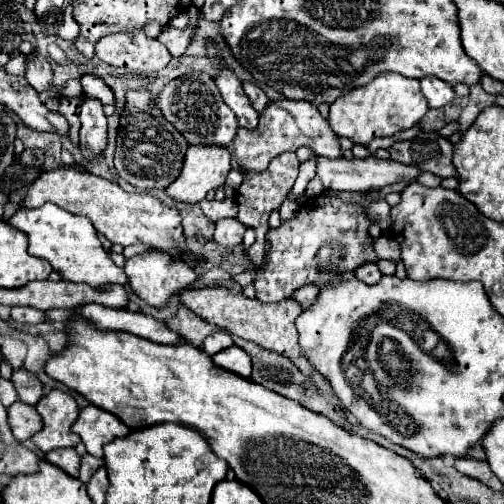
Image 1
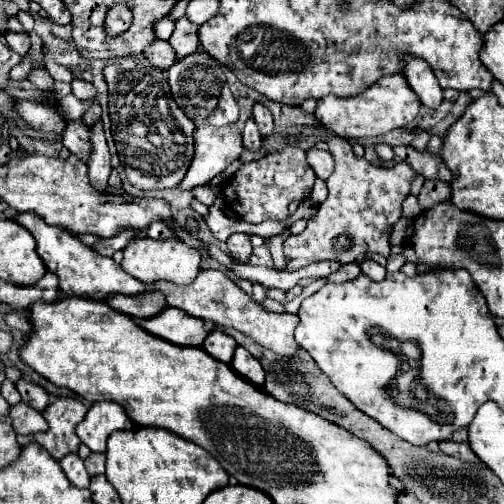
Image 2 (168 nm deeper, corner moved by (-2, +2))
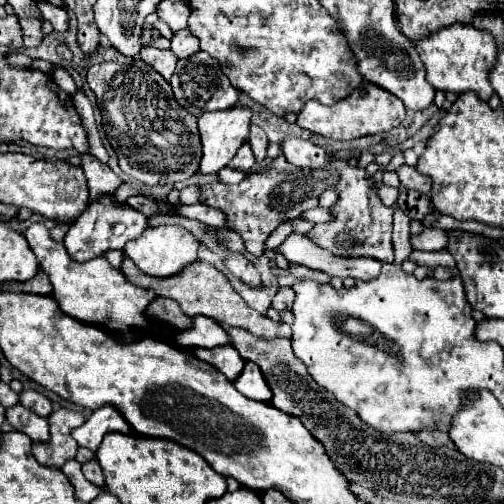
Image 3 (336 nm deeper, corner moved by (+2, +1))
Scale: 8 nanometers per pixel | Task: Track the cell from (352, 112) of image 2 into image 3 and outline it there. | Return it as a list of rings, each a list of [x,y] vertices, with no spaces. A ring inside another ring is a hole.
[[[363,81],[359,85],[359,89],[355,89],[349,97],[345,97],[343,101],[337,101],[335,105],[327,107],[321,105],[319,101],[307,101],[305,107],[297,113],[297,125],[321,135],[325,139],[335,139],[335,141],[349,141],[349,139],[357,139],[357,137],[365,137],[365,135],[377,135],[377,133],[385,133],[397,125],[401,125],[401,121],[405,119],[405,107],[403,103],[387,93],[385,89],[379,89],[373,83]]]

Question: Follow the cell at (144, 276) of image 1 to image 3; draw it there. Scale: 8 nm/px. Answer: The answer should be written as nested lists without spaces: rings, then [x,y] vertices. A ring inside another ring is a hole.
[[[159,225],[159,227],[147,227],[137,239],[129,241],[123,251],[143,273],[153,277],[171,277],[197,259],[197,249],[199,239],[191,231],[179,225]]]

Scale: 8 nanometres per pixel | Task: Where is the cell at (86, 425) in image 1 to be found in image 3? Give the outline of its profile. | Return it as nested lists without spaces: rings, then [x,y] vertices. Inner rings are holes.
[[[107,405],[107,407],[95,409],[89,415],[89,419],[81,427],[77,427],[71,435],[73,435],[73,439],[81,447],[87,447],[91,451],[97,451],[99,445],[101,445],[101,441],[103,441],[103,437],[107,433],[113,433],[113,431],[115,433],[123,433],[123,435],[129,435],[131,433],[131,427],[127,425],[127,421],[123,421],[123,415],[115,407]]]

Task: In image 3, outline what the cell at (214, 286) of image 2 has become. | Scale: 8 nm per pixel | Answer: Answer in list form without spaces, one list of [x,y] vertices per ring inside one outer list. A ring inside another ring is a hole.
[[[123,257],[121,261],[121,273],[137,287],[143,287],[143,289],[151,289],[155,291],[159,297],[169,297],[173,301],[177,301],[183,309],[183,313],[187,313],[189,317],[197,317],[197,315],[205,315],[205,317],[211,317],[213,321],[217,323],[227,323],[227,325],[233,325],[233,327],[243,327],[247,331],[251,331],[253,335],[257,337],[263,337],[263,339],[275,339],[275,337],[291,337],[292,329],[287,323],[281,322],[275,323],[271,321],[269,317],[265,315],[259,315],[257,311],[253,311],[251,307],[247,307],[247,303],[235,293],[235,289],[231,287],[229,279],[219,271],[215,269],[213,265],[209,263],[203,263],[203,261],[193,261],[187,269],[183,269],[183,273],[177,273],[175,277],[147,277],[145,273],[139,273],[139,269],[135,269],[135,263],[131,263],[129,257]]]

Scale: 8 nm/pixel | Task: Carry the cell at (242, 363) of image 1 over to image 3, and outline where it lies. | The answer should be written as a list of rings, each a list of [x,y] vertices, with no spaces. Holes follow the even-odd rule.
[[[251,361],[245,363],[243,373],[239,375],[239,379],[233,385],[237,391],[241,391],[245,397],[249,397],[253,401],[263,401],[263,403],[271,401],[271,389],[267,389],[267,383],[265,383],[259,367]]]

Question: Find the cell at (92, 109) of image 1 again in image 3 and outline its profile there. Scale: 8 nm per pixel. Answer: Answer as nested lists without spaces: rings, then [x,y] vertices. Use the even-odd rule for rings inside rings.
[[[103,197],[101,201],[91,201],[87,211],[77,217],[67,235],[65,235],[65,249],[75,261],[89,261],[103,255],[107,249],[123,249],[127,241],[139,237],[147,229],[147,217],[127,205],[117,205],[113,197]]]

